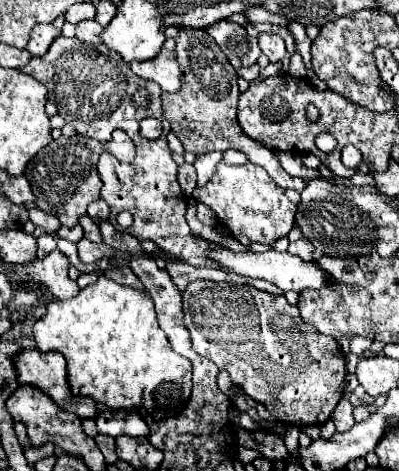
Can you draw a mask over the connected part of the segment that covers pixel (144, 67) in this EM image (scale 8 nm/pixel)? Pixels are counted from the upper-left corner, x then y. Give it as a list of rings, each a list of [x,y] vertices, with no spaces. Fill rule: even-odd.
[[[163,49],[155,59],[131,63],[131,69],[139,77],[155,81],[163,91],[175,93],[181,87],[181,71],[177,65],[175,51]]]

